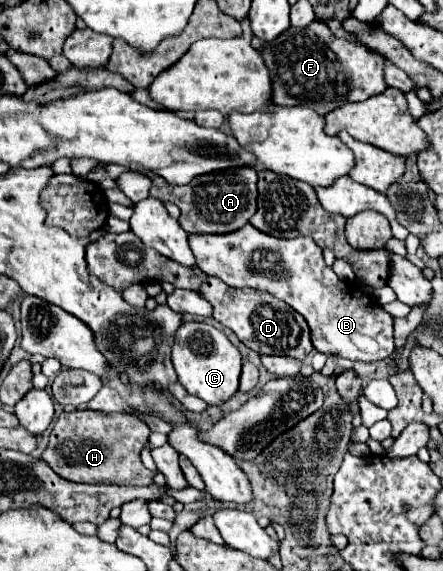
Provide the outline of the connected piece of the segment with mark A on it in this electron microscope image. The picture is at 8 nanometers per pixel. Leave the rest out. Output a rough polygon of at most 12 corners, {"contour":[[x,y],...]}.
{"contour":[[254,169],[152,179],[150,197],[180,209],[190,235],[232,233],[256,213]]}

